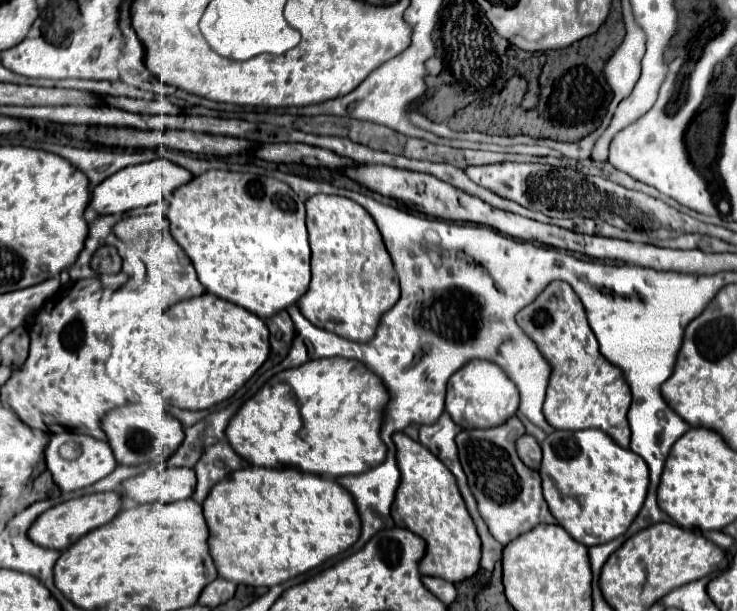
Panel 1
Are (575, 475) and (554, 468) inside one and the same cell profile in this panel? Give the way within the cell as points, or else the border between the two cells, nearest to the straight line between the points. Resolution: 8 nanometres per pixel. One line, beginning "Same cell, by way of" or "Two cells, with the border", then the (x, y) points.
Same cell, by way of (555, 474)

